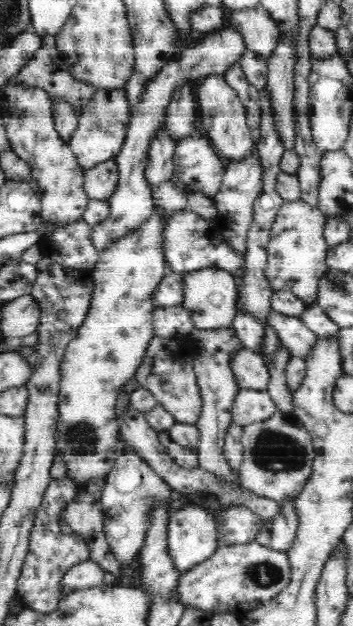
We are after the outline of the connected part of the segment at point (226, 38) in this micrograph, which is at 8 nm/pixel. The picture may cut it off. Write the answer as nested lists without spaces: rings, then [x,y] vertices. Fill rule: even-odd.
[[[230,22],[221,32],[205,34],[203,42],[193,47],[183,47],[177,60],[168,62],[148,82],[143,92],[143,98],[132,108],[129,128],[125,136],[125,142],[113,160],[118,168],[118,184],[115,192],[108,198],[110,206],[109,216],[103,222],[95,224],[91,230],[91,241],[95,248],[100,251],[114,239],[124,237],[125,234],[135,230],[141,222],[145,222],[152,214],[155,203],[148,182],[145,180],[146,166],[148,161],[149,146],[161,130],[161,124],[166,121],[166,111],[173,102],[173,96],[177,90],[182,90],[185,82],[199,80],[211,73],[223,74],[233,64],[237,64],[242,57],[241,53],[246,49],[243,36]]]

